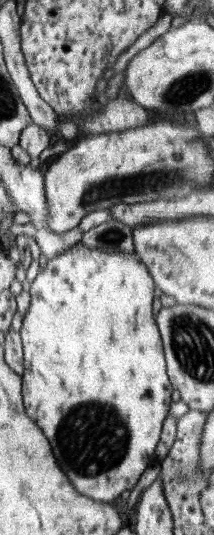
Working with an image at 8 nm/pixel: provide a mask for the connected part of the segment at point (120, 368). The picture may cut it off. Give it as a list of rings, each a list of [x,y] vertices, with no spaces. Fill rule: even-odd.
[[[77,243],[68,251],[49,259],[45,263],[45,267],[39,269],[33,283],[27,286],[29,287],[30,304],[27,312],[23,314],[23,326],[20,331],[23,343],[24,372],[21,374],[21,379],[25,411],[49,439],[57,465],[65,475],[69,475],[69,481],[75,485],[75,489],[81,495],[87,495],[96,501],[105,501],[107,504],[119,499],[123,491],[132,490],[139,483],[145,469],[156,461],[155,450],[161,437],[163,422],[168,416],[171,394],[174,390],[166,372],[165,349],[152,311],[155,297],[153,277],[149,275],[147,267],[138,259],[136,253],[125,255],[120,252],[107,253]]]

